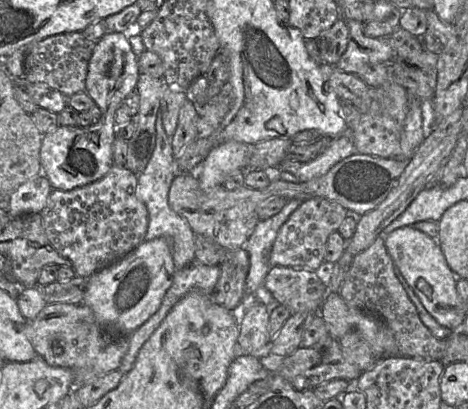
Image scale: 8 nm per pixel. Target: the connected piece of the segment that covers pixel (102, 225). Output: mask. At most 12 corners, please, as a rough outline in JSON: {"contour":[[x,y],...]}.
{"contour":[[138,175],[52,190],[48,240],[90,277],[145,241]]}

